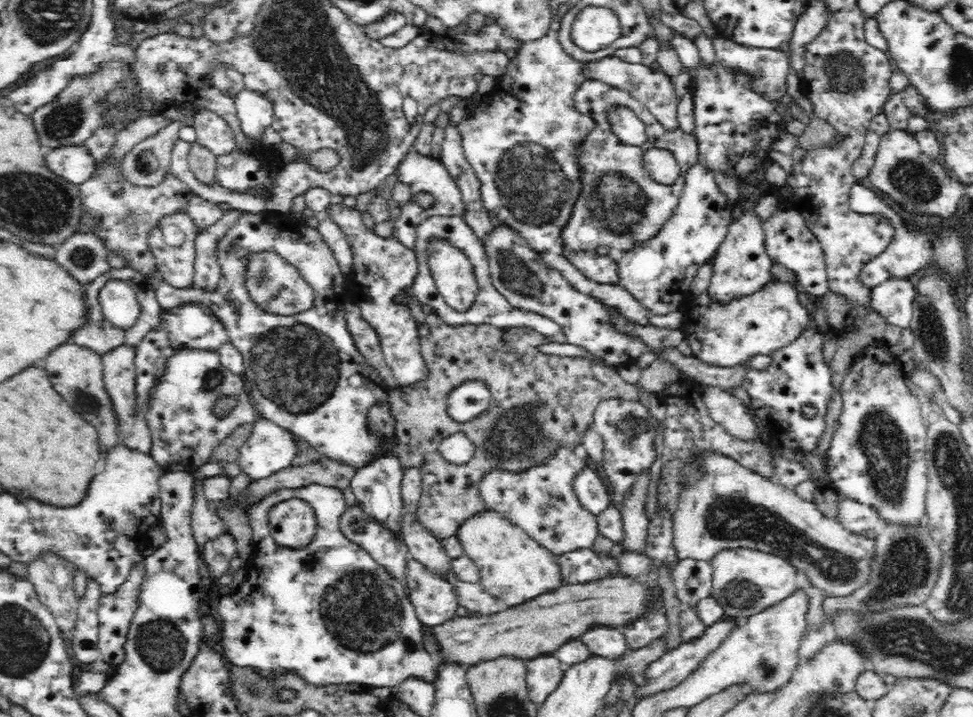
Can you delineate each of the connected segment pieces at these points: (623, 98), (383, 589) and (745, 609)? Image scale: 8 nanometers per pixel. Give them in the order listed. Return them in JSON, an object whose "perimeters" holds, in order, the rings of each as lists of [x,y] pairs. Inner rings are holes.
{"perimeters":[[[[588,79],[585,80],[573,92],[573,106],[586,116],[591,116],[596,122],[596,128],[582,139],[577,146],[577,156],[575,164],[579,169],[579,182],[581,189],[574,201],[570,218],[563,226],[562,239],[564,247],[567,250],[584,250],[595,252],[602,248],[618,248],[624,252],[634,249],[642,242],[655,238],[658,232],[662,230],[662,226],[670,218],[678,204],[685,176],[691,166],[700,162],[698,139],[694,132],[682,130],[682,127],[674,127],[666,129],[660,121],[641,103],[638,102],[628,91],[620,90],[613,85],[606,84],[601,80]],[[612,108],[627,108],[631,110],[645,125],[647,125],[648,142],[642,146],[628,146],[624,144],[618,135],[612,131],[612,123],[610,123],[610,110]],[[650,148],[662,148],[669,150],[676,159],[680,167],[680,176],[674,181],[674,184],[660,184],[652,179],[648,169],[644,166],[644,153]]],[[[318,484],[273,490],[265,497],[256,499],[255,501],[248,501],[243,506],[243,511],[246,517],[248,517],[248,525],[252,529],[253,536],[253,555],[250,556],[250,560],[246,564],[242,564],[242,568],[247,572],[247,580],[244,584],[241,584],[241,588],[235,594],[230,594],[230,596],[221,595],[220,600],[218,600],[217,609],[214,611],[214,614],[222,624],[221,653],[229,664],[254,669],[257,675],[261,676],[265,682],[272,682],[272,680],[276,680],[276,678],[280,678],[284,674],[295,674],[295,676],[302,677],[302,680],[314,685],[360,684],[370,687],[383,687],[386,685],[395,689],[397,684],[402,682],[408,675],[422,677],[422,679],[426,679],[428,682],[433,682],[436,678],[438,661],[422,648],[421,622],[417,617],[414,605],[410,601],[410,596],[408,596],[404,584],[392,576],[384,567],[381,567],[374,560],[374,557],[366,552],[358,543],[354,543],[349,538],[346,538],[346,535],[341,531],[340,522],[345,513],[346,506],[348,504],[346,504],[344,495],[342,495],[342,490]],[[291,498],[304,499],[314,509],[317,519],[317,529],[314,538],[307,545],[298,548],[290,548],[278,544],[278,541],[271,535],[268,525],[268,511],[270,507]]],[[[745,548],[722,549],[709,563],[713,569],[711,596],[720,603],[726,616],[734,616],[739,621],[762,612],[796,589],[797,569],[774,554]]]]}

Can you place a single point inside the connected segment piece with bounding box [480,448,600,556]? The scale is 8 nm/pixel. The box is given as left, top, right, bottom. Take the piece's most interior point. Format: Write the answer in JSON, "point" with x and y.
{"point":[541,501]}

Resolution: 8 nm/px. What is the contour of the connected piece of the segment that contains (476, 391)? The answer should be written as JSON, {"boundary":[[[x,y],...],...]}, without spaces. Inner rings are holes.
{"boundary":[[[469,381],[450,392],[446,412],[454,422],[466,424],[484,413],[491,400],[491,392],[484,382]]]}

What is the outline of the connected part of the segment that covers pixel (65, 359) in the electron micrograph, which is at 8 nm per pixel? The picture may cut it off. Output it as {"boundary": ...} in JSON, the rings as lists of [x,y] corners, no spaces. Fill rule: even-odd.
{"boundary":[[[66,342],[46,356],[44,366],[50,374],[54,388],[66,398],[66,402],[74,406],[75,411],[84,414],[84,418],[97,430],[98,446],[100,446],[102,455],[105,456],[112,448],[122,445],[124,439],[120,435],[118,415],[114,411],[112,397],[108,395],[106,385],[104,385],[102,354],[92,347]]]}

